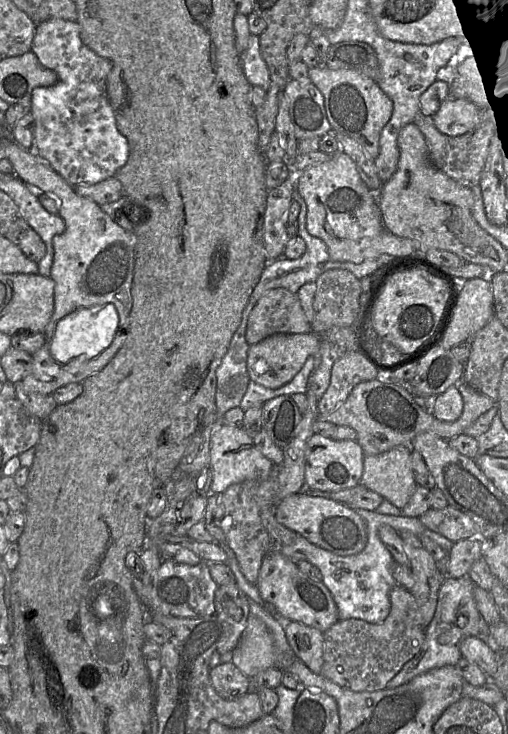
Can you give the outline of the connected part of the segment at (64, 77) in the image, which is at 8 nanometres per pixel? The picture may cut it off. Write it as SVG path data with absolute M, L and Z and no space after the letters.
M51 19L36 25L31 52L40 63L57 73L58 82L53 86L36 87L32 91L30 113L35 120L34 151L70 185L96 184L114 177L128 160L127 139L119 132L107 94L107 77L112 63L93 52L81 40L76 21Z

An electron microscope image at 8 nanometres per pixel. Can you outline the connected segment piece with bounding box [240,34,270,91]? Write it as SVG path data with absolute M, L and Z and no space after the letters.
M250 34L249 45L240 54L240 60L241 68L249 84L267 91L270 86L270 76L260 52L259 36Z

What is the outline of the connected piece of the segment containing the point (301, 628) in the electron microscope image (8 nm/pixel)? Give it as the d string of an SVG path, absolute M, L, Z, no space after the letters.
M296 621L285 622L285 635L297 659L313 673L320 674L323 665L324 635L320 630Z

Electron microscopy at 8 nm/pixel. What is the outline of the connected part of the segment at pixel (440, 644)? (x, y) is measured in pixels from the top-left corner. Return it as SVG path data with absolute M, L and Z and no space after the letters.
M443 575L439 588L438 600L433 619L426 628L426 636L420 651L387 683L386 688L392 689L408 683L414 677L443 666L456 665L463 657L460 642L468 636L481 637L490 641L491 626L481 616L474 596L475 584L469 578L453 578Z

